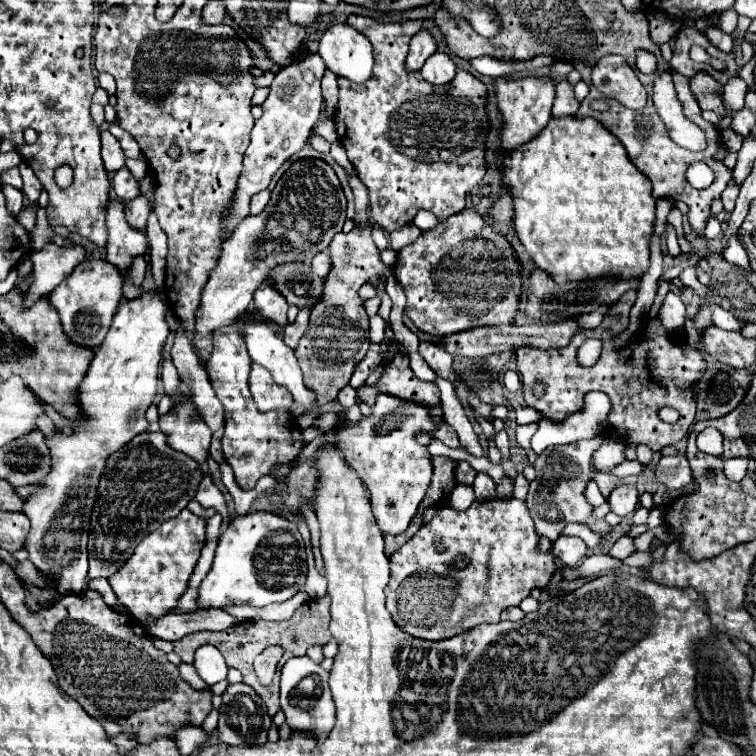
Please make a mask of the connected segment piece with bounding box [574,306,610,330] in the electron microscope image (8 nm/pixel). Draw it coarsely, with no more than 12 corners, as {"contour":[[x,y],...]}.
{"contour":[[602,306],[574,320],[584,330],[594,330],[602,324],[608,308]]}

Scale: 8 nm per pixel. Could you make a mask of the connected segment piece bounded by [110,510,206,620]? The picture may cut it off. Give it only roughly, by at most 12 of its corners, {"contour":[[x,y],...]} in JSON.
{"contour":[[182,510],[110,578],[136,620],[176,608],[204,546]]}

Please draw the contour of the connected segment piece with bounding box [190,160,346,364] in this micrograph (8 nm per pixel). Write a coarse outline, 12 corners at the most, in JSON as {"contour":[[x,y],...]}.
{"contour":[[298,160],[268,206],[222,244],[196,310],[200,364],[214,330],[264,274],[310,262],[346,222],[324,160]]}

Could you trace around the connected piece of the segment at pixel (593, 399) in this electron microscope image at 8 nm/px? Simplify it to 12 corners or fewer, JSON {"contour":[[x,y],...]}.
{"contour":[[588,392],[582,412],[564,422],[540,420],[538,456],[550,446],[604,436],[610,398]]}

